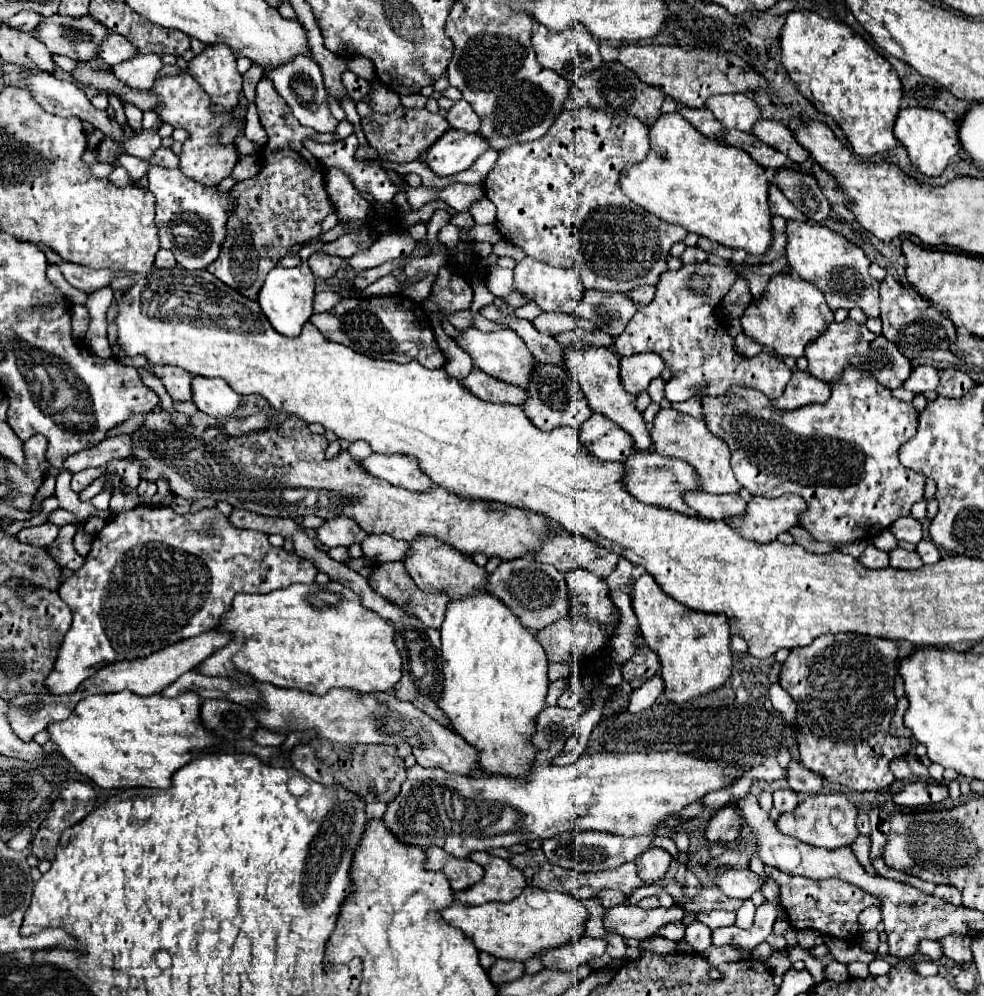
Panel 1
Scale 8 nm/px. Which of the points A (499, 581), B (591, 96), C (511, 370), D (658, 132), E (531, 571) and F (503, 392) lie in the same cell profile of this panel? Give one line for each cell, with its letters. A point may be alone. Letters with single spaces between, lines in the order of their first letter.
A E
B
C
D
F

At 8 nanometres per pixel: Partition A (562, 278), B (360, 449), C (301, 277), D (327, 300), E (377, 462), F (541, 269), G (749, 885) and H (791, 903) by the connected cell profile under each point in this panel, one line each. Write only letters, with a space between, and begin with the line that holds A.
A F
B
C
D
E
G
H

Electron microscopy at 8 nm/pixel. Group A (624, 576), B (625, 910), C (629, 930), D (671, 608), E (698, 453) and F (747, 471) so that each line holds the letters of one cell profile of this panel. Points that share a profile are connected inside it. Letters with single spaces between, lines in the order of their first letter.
A
B C
D
E
F

